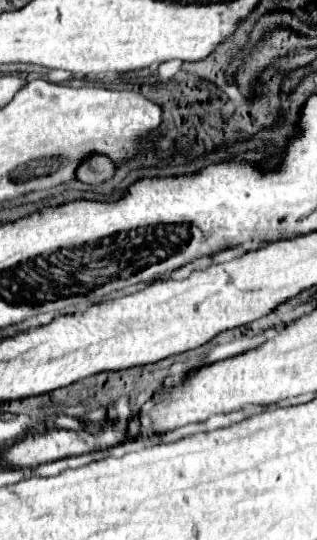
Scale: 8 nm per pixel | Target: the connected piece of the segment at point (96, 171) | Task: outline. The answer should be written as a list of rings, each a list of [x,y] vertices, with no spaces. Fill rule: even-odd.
[[[94,155],[88,161],[84,161],[76,175],[86,185],[100,185],[114,177],[114,165],[104,155]]]

